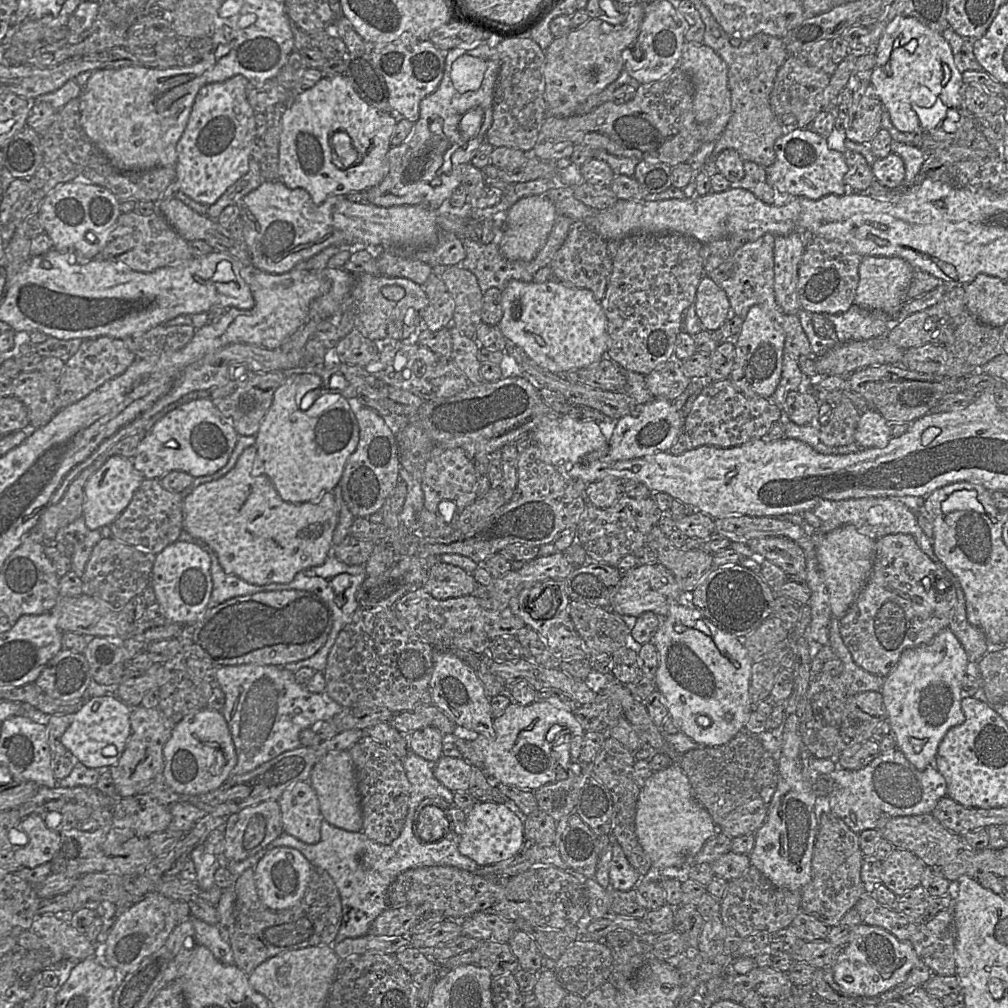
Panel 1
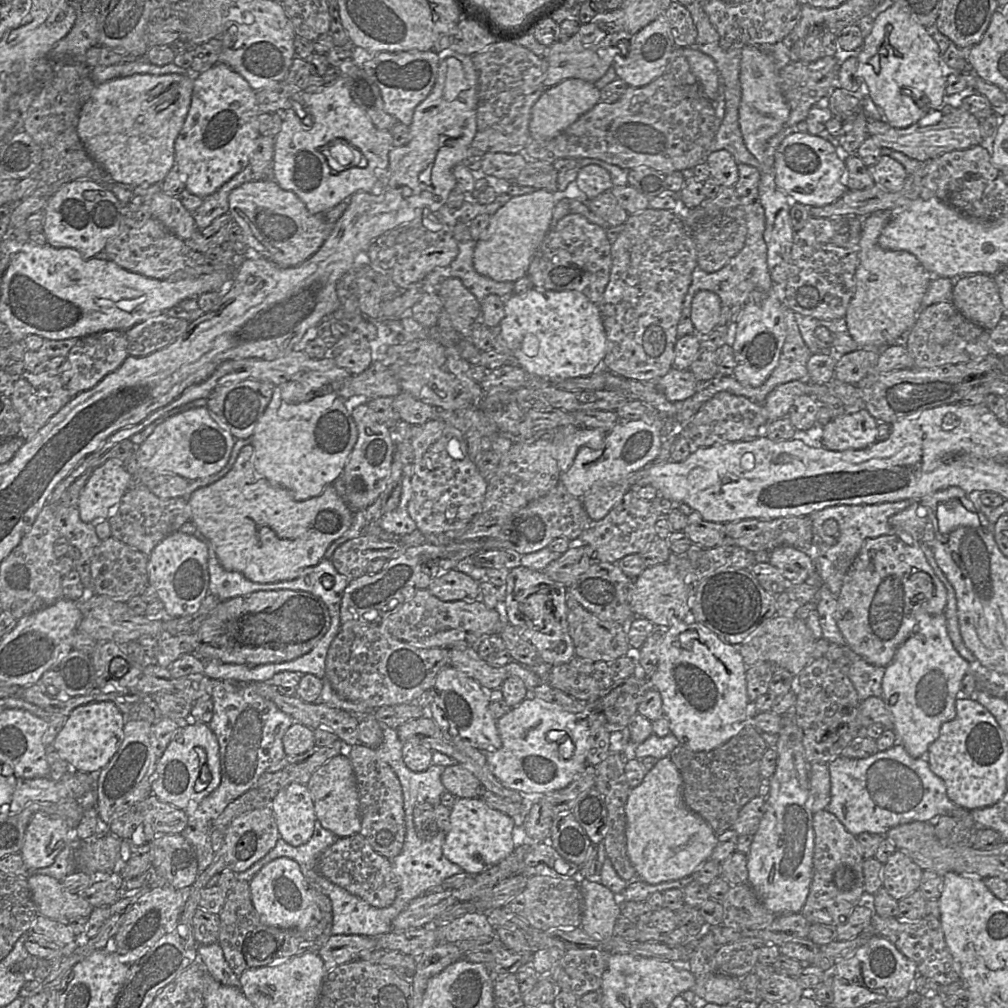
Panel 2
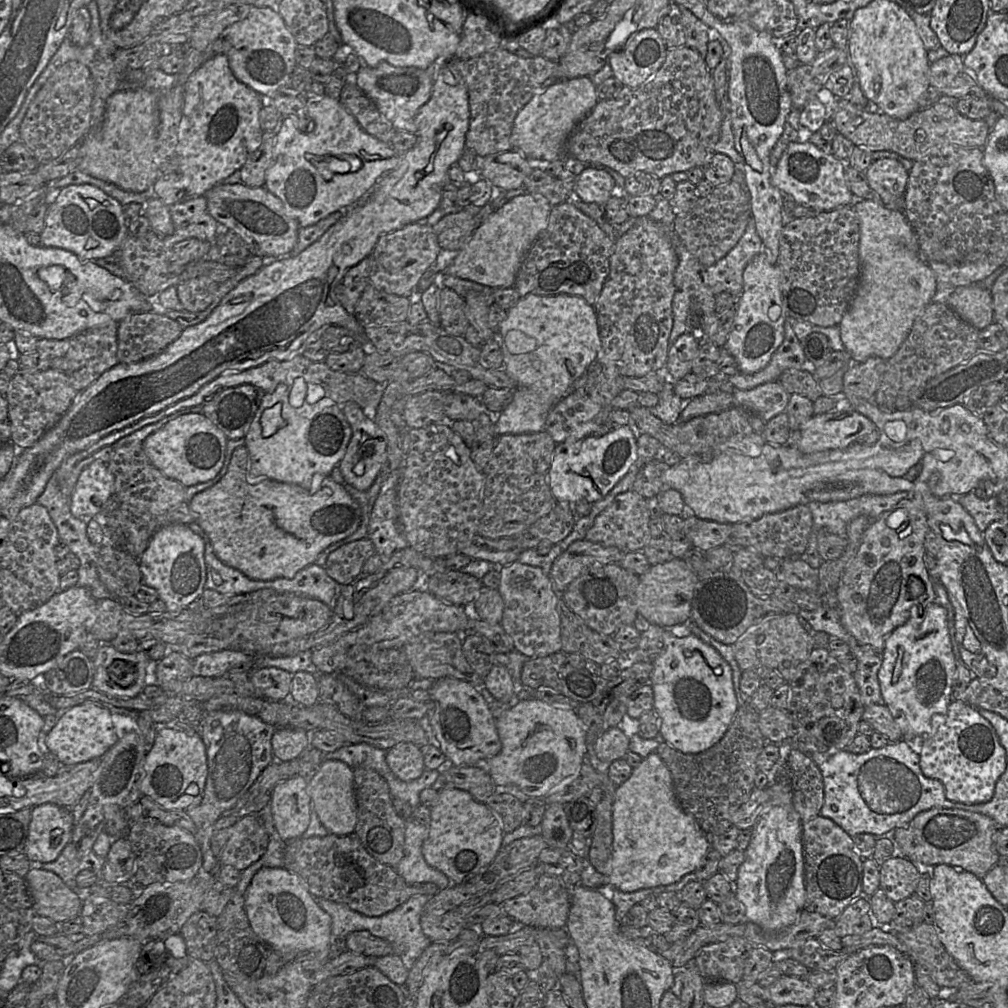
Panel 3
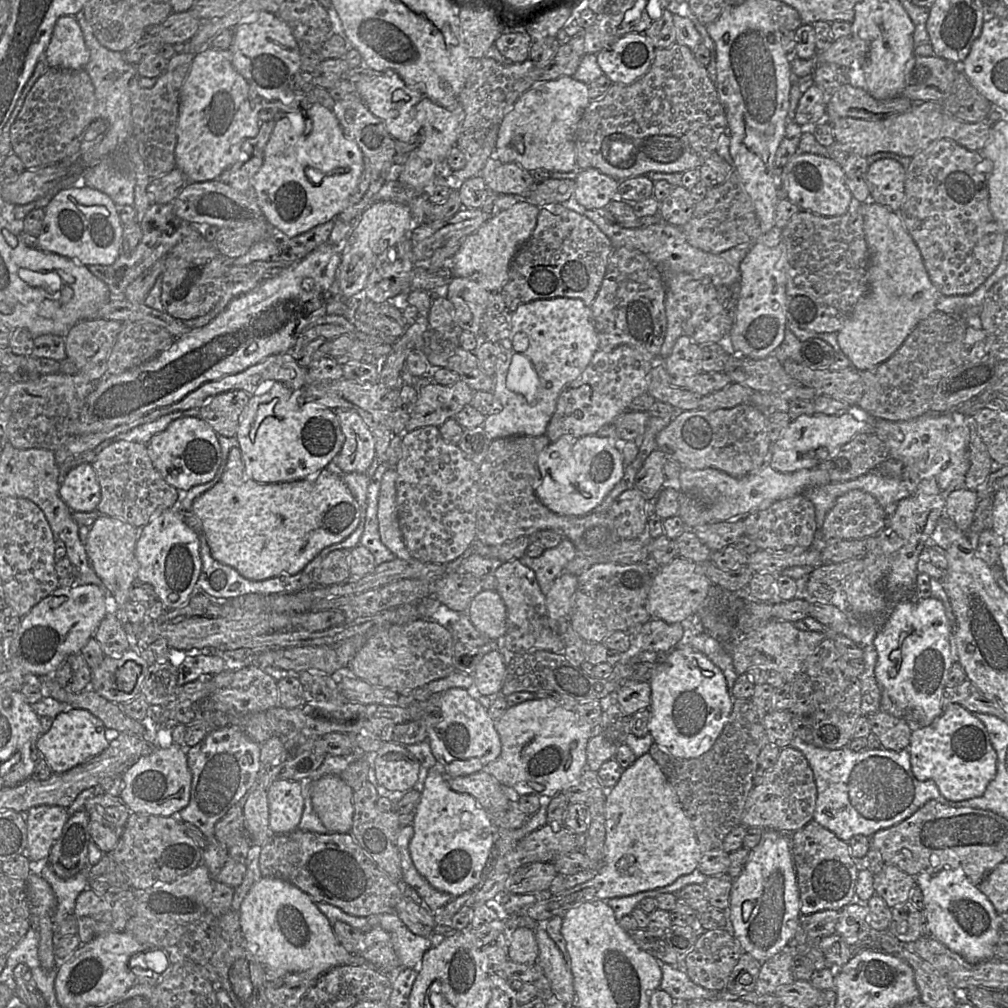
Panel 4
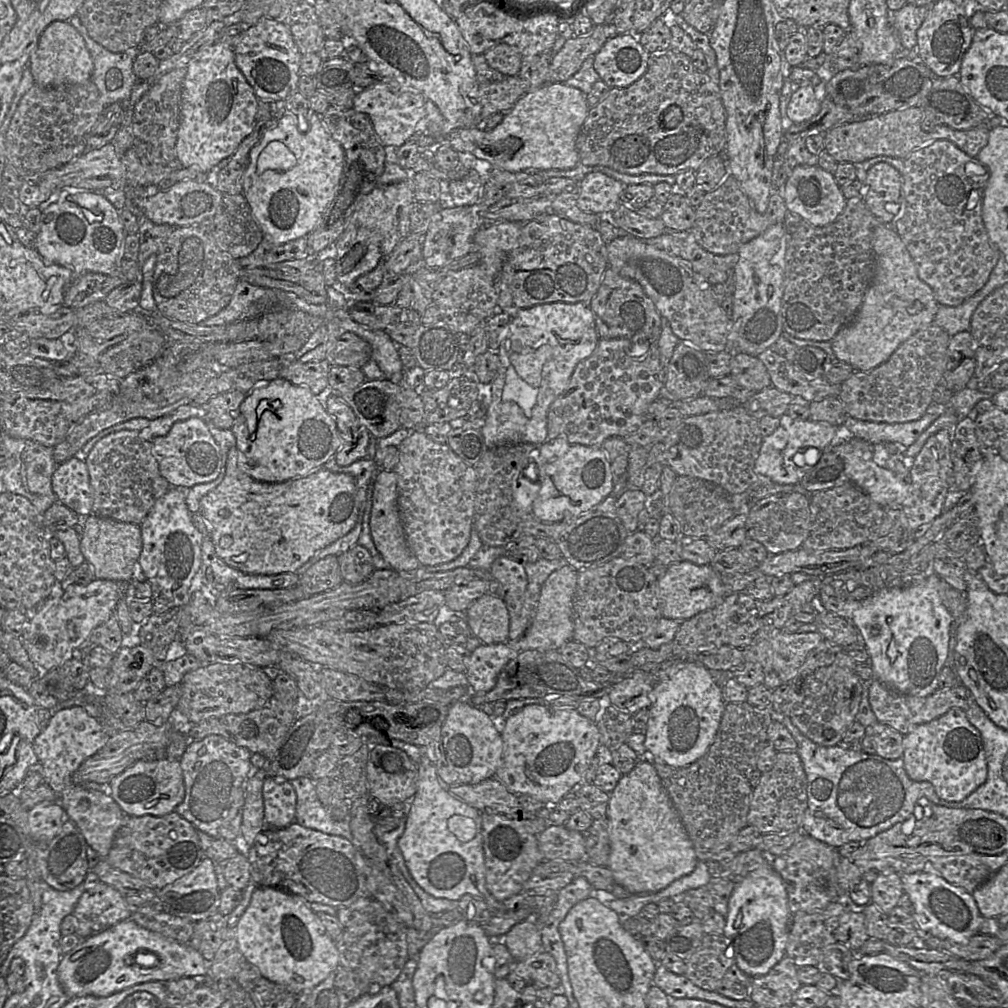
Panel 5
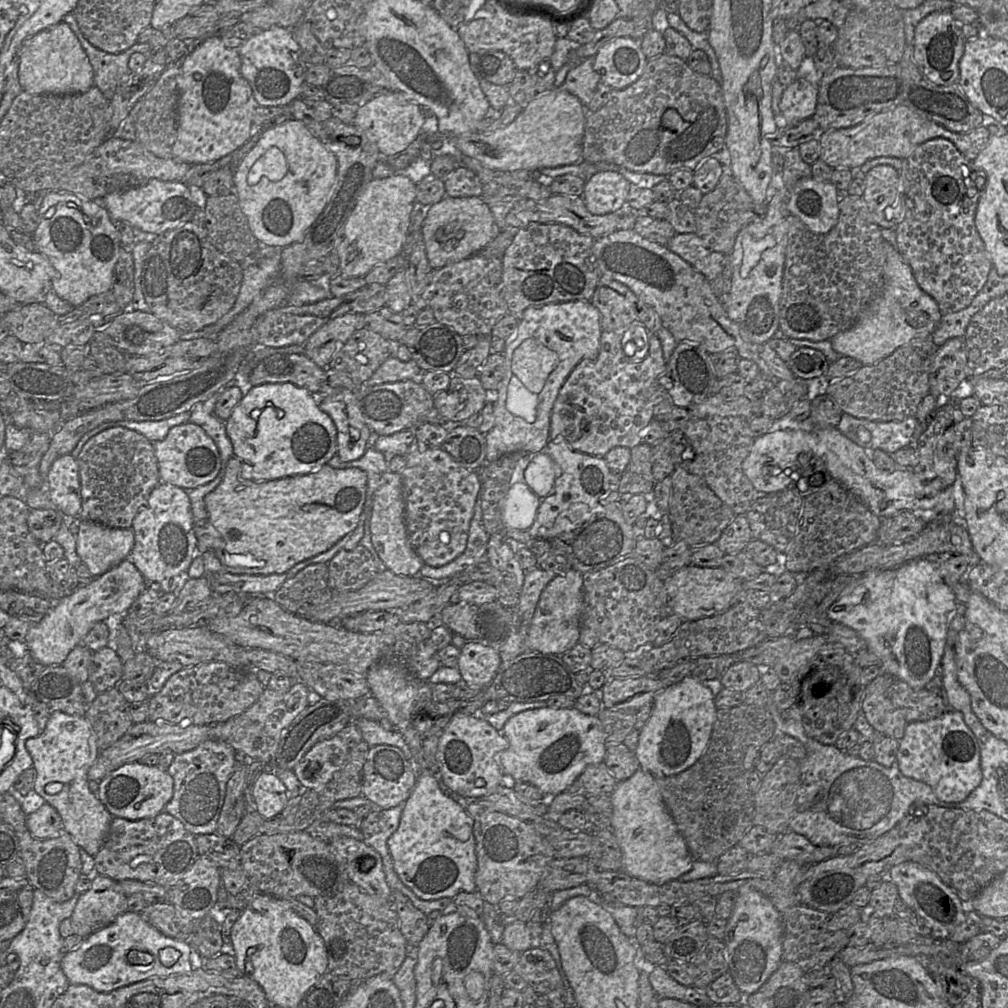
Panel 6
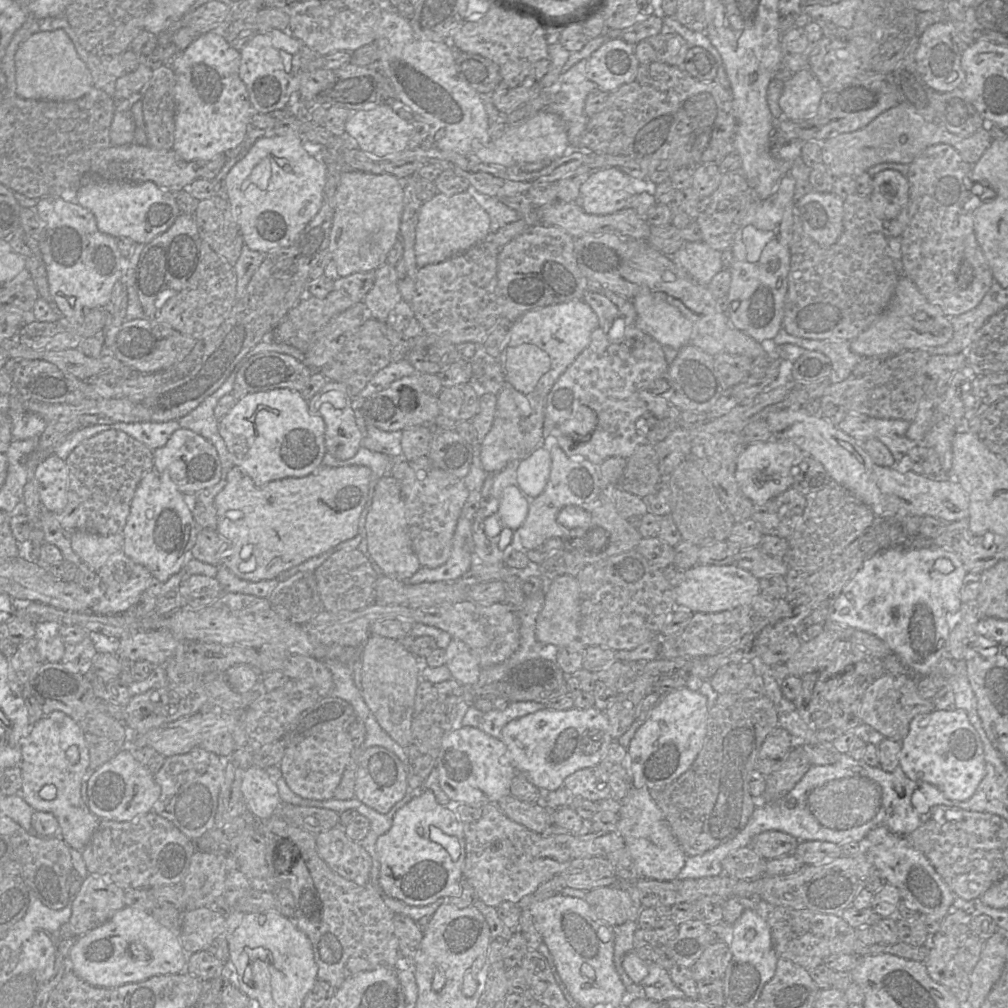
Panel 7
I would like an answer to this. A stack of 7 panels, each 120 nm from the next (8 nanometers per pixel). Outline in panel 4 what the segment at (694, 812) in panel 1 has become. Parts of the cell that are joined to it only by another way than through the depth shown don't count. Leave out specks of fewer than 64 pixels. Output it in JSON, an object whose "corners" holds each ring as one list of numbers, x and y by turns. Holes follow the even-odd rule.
{"corners":[[649,753,624,769,618,783,606,790,605,863,595,877,548,899,526,905,512,915,528,916,535,921,564,917,567,911,584,902,663,888,699,868,703,853,692,823,674,788]]}

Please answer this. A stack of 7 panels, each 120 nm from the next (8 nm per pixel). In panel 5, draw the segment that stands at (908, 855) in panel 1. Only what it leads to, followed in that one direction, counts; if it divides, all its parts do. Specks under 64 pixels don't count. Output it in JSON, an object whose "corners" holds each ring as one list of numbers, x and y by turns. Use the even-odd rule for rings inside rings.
{"corners":[[895,872,880,873,871,884,871,902,886,914,898,905,903,894,901,875]]}

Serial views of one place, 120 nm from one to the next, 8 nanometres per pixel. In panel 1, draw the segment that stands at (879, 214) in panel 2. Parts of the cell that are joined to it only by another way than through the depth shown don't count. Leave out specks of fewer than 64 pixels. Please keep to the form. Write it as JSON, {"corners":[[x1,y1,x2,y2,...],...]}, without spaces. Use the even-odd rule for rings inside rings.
{"corners":[[863,256,859,265,859,281,854,304,888,316,896,314,906,300,910,300,907,299,907,291,914,272,915,268,900,257]]}

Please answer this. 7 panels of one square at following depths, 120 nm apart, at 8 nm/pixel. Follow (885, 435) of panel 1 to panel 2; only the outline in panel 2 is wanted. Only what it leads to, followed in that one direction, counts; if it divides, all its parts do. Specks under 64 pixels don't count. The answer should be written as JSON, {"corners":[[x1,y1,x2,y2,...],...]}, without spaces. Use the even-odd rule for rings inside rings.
{"corners":[[866,408,833,418,822,427,822,447,841,451,862,449,877,442,878,422]]}

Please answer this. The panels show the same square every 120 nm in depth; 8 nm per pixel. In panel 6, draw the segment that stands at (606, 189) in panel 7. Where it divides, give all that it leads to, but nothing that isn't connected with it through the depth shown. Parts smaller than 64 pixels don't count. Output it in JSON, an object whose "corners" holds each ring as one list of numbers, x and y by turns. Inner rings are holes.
{"corners":[[602,171,585,182,582,200,593,215,605,215,626,207,633,186,621,174]]}

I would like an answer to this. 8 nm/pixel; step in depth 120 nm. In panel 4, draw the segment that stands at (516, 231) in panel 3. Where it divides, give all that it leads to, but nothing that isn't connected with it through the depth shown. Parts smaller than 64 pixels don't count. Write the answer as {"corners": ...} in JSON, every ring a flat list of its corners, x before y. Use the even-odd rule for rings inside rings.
{"corners":[[519,202,508,209,490,216,484,225,464,238,453,257,445,261,445,269,448,269,453,277,463,277,473,280,491,293,500,292,507,282,508,270,512,260,530,239,536,227,539,212,540,207,530,202]]}

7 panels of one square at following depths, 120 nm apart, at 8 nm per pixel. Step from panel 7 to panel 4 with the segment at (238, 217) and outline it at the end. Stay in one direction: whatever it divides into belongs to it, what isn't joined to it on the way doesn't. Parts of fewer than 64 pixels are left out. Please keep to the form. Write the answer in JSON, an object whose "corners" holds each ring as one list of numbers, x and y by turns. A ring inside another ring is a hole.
{"corners":[[320,104,310,105,306,118,311,122,311,131,307,135,294,132,293,125,287,117,278,120,273,128,269,141,264,149,264,162,255,174,251,183,257,204,266,220,274,229,283,232,288,237,295,237,308,230,338,217,345,208,346,200,357,187,363,172,363,154,358,145,343,133,341,125,332,109],[307,167,315,168,323,173,335,169,345,169,341,173,326,175,319,184,313,184,305,174]]}

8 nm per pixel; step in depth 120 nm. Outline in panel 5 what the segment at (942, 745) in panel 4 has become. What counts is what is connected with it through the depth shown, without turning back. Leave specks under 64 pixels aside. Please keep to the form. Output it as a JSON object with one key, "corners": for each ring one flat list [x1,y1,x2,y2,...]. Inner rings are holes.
{"corners":[[951,708,944,715,927,723,914,727,903,738,904,769,914,781,929,781,939,798,946,801,960,802,981,786,987,779,987,761,979,730,968,720,966,711]]}

